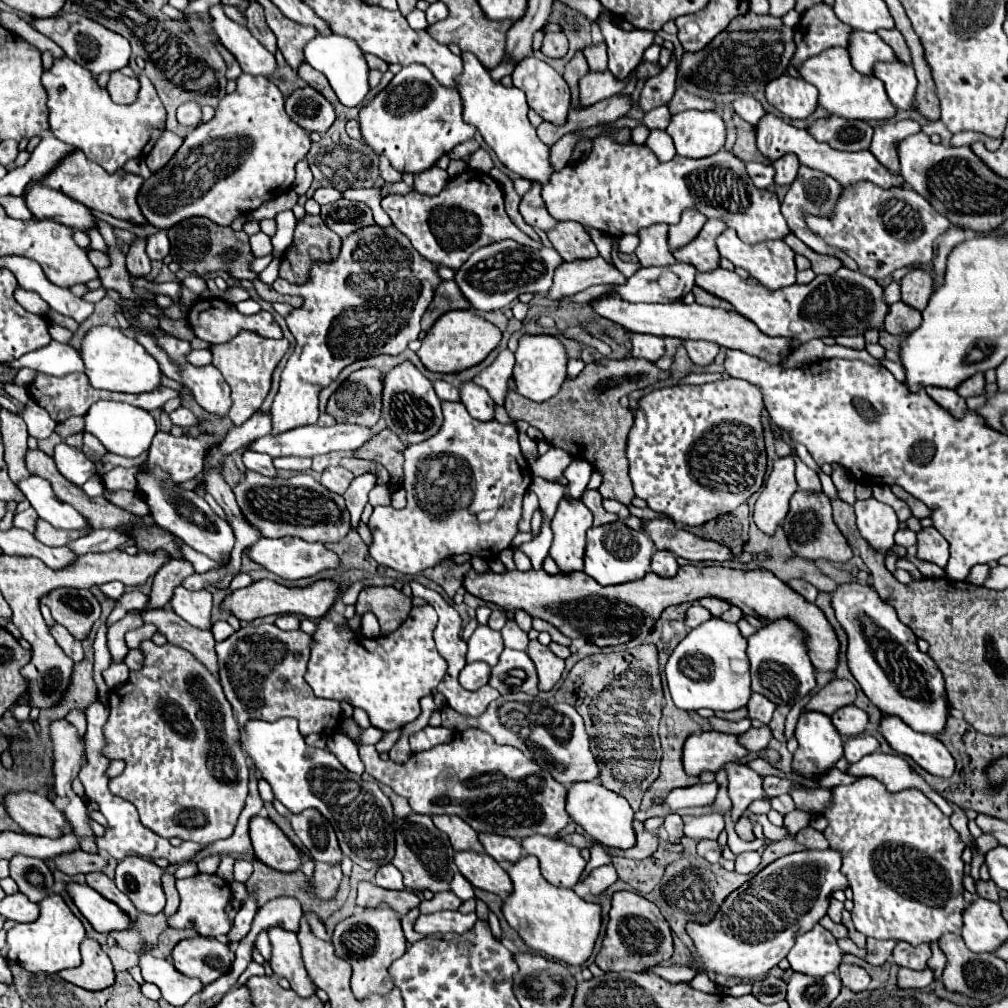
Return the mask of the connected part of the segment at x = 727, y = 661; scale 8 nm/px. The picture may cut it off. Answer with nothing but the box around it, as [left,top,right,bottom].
[665,618,751,710]

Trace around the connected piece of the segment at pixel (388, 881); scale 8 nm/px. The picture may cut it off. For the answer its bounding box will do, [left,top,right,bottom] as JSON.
[375,864,403,890]

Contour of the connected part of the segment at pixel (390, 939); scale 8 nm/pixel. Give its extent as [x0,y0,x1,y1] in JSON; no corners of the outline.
[333,908,407,998]

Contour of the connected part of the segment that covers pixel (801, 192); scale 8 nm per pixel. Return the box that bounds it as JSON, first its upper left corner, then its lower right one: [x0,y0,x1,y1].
[781,166,857,270]

